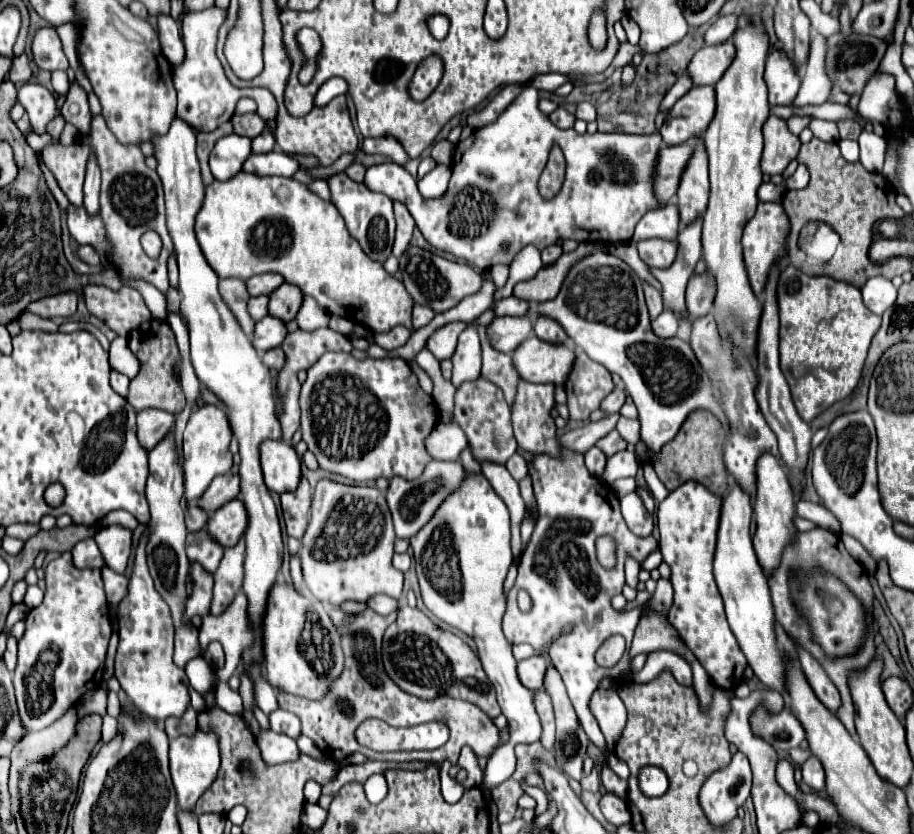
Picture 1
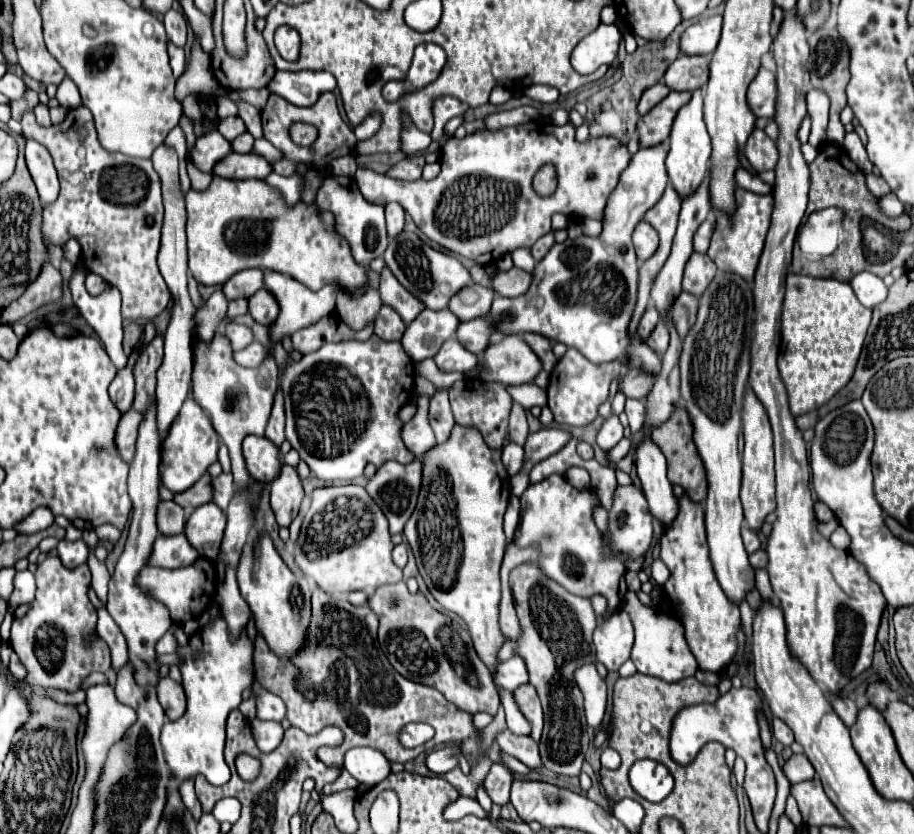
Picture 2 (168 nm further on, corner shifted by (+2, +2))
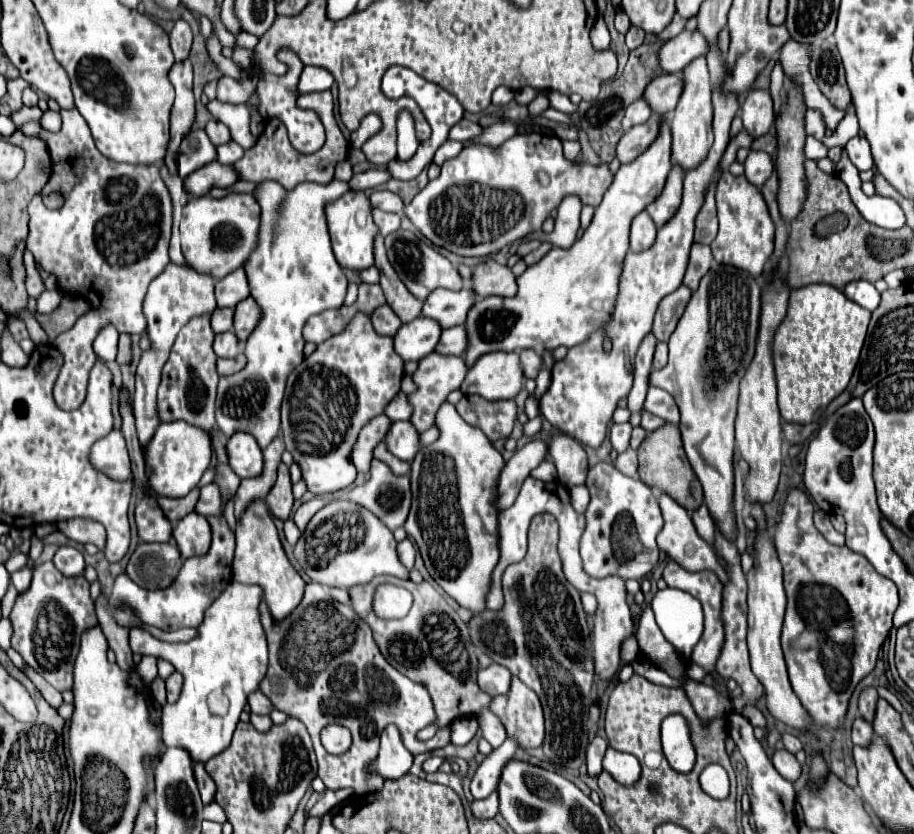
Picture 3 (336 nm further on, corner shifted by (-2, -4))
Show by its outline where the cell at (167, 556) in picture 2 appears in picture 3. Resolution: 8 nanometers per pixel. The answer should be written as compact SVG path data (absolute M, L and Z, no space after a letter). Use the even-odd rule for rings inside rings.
M173 541L167 543L139 543L129 557L125 573L133 583L145 589L165 589L173 583L183 559Z

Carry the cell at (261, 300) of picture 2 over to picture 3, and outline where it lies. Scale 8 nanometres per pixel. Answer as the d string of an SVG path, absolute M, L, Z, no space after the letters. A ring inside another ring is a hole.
M247 297L245 301L239 301L235 305L235 313L233 313L233 331L237 335L237 339L243 343L249 333L253 331L253 327L257 325L261 317L261 309L257 307L253 297Z

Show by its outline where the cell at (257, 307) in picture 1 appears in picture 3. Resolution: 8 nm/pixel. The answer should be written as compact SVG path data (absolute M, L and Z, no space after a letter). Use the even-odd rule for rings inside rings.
M215 309L211 313L211 325L215 333L225 333L233 329L233 309Z

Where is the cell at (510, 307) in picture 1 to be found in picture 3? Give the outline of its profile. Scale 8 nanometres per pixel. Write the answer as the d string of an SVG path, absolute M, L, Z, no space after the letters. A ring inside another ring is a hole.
M469 287L461 291L435 289L425 299L421 315L435 319L441 325L441 329L447 329L453 325L463 325L467 311L473 307L473 303L475 303L475 293Z

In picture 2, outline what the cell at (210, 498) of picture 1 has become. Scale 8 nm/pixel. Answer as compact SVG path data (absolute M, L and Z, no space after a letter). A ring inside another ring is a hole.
M205 473L191 489L175 495L175 503L179 503L187 513L195 507L201 507L213 499L213 477Z

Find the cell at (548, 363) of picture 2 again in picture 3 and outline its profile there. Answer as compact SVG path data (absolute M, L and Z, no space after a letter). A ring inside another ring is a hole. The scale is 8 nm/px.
M525 349L525 351L519 353L519 359L521 359L523 375L525 375L527 379L535 379L537 373L539 373L539 369L543 367L541 355L539 355L537 351L533 351L533 349Z

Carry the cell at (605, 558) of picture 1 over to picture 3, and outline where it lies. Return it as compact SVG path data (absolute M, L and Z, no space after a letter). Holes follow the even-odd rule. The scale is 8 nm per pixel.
M597 463L589 469L585 481L591 501L585 511L587 527L581 535L583 569L591 577L617 575L621 579L643 579L659 561L655 543L663 517L655 491L641 479L625 477L611 463Z

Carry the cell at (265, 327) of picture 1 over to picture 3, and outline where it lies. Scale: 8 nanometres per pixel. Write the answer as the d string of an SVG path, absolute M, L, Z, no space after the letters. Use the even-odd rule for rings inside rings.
M227 331L227 333L215 335L213 351L215 351L217 357L237 357L237 353L241 351L241 345L239 345L235 333Z

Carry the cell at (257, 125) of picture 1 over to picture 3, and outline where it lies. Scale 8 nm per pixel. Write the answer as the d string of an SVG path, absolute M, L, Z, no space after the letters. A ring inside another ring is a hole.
M215 119L205 125L205 133L209 135L209 139L211 139L213 145L223 145L223 143L229 143L231 141L231 135L229 135L227 125L223 125L221 121L215 121Z

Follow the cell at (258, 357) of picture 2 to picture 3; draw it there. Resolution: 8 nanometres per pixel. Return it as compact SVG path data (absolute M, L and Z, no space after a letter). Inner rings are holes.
M237 355L235 359L219 359L217 361L217 373L223 377L223 375L231 375L231 373L237 373L241 371L245 365L245 355Z

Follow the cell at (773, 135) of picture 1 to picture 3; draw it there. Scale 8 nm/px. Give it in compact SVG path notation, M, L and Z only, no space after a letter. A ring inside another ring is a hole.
M749 151L749 157L745 159L745 177L751 181L751 185L761 187L773 173L773 161L771 155L763 151Z

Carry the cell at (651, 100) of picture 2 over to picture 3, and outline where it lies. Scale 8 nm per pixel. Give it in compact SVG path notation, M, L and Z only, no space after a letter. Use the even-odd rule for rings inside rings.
M643 99L635 101L633 105L629 105L629 109L625 111L623 123L621 123L621 127L623 127L625 131L629 131L631 127L635 127L635 125L641 125L641 123L645 123L645 121L649 119L649 115L651 115L651 109L649 109L649 107L645 107L645 105L647 105L647 103L645 103Z

